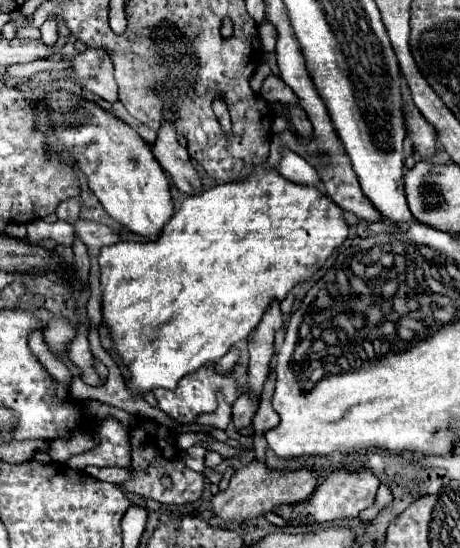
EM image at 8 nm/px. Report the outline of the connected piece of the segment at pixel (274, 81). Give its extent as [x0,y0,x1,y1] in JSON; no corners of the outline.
[260,75,300,105]

